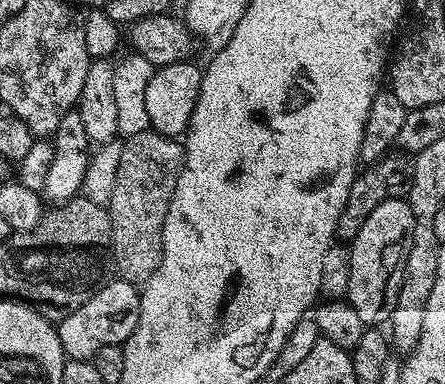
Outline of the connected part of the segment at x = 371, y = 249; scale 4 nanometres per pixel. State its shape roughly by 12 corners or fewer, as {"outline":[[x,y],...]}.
{"outline":[[405,198],[372,209],[349,244],[345,298],[389,324],[414,218]]}

